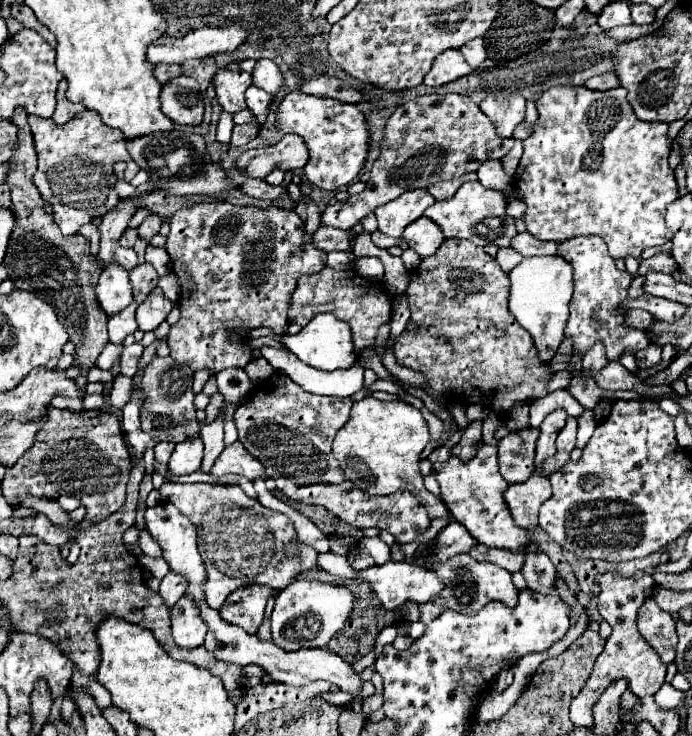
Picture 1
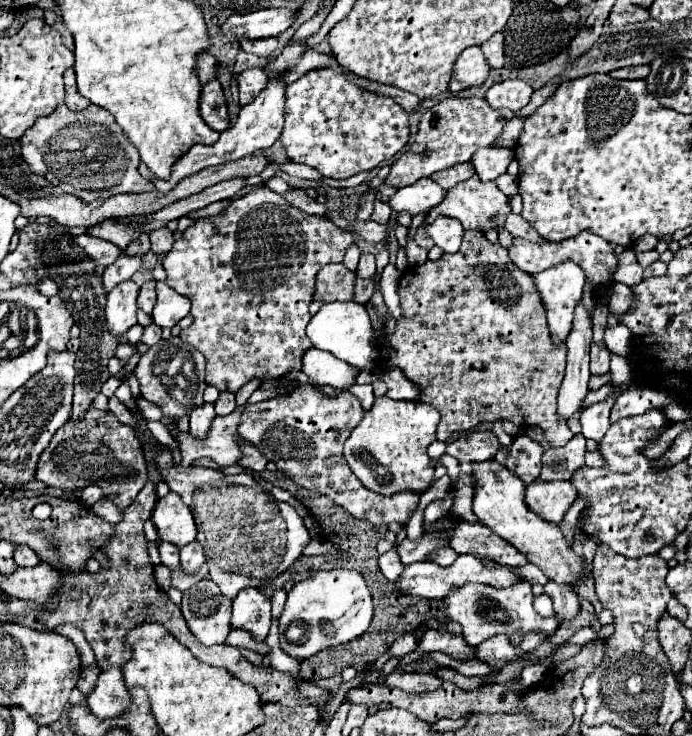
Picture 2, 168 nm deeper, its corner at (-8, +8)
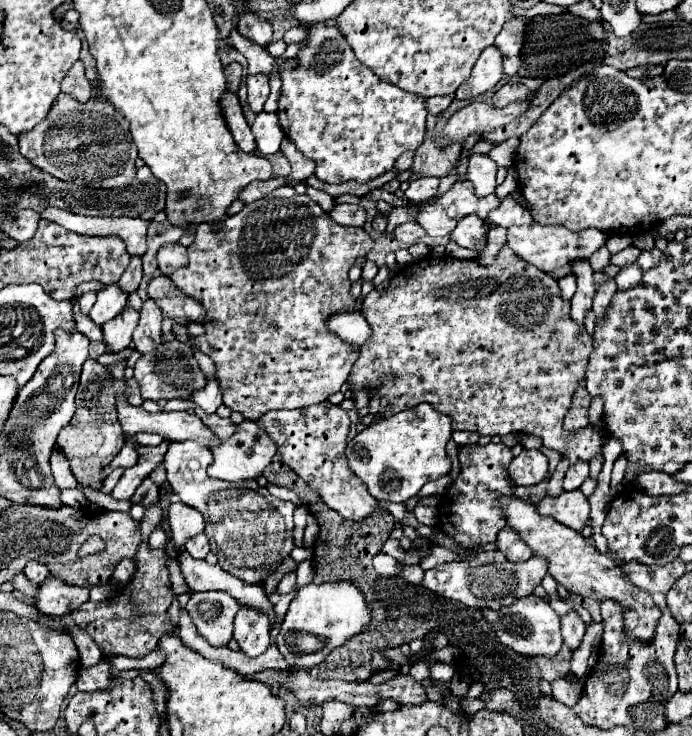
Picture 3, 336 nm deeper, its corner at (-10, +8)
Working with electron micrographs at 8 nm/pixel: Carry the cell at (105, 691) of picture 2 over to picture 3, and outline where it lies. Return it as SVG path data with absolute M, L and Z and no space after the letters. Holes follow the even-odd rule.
M106 660L98 662L96 666L92 668L82 668L78 672L78 678L76 678L76 688L82 690L82 692L92 692L92 690L102 690L102 688L108 688L108 684L112 682L110 678L110 664Z

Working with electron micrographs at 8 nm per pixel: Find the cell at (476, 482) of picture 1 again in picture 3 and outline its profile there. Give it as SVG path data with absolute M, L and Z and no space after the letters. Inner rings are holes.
M514 496L500 500L500 504L506 512L506 522L522 536L522 540L534 550L536 556L542 556L550 562L548 574L552 574L558 584L562 584L568 592L580 594L584 598L592 598L598 602L604 602L604 600L618 602L624 608L622 610L624 612L624 632L632 636L634 640L642 640L642 642L652 640L654 628L660 620L660 608L656 608L648 592L636 588L628 580L620 564L616 564L610 556L596 552L596 546L592 546L592 542L584 538L580 532L572 528L564 528L564 524L556 524L556 520L548 516L540 516L534 504L514 498Z

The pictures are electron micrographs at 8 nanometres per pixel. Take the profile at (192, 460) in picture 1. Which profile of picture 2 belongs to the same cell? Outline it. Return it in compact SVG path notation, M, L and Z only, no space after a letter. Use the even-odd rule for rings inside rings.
M202 404L194 408L194 412L190 414L190 436L194 436L194 440L206 440L214 416L214 404Z

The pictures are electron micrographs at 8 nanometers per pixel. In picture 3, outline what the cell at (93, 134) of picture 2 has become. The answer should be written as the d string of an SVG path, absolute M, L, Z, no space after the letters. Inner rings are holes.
M60 92L48 112L48 120L24 132L24 136L18 136L18 142L20 154L26 160L58 180L78 182L90 188L120 188L136 178L134 160L138 152L130 136L128 120L124 120L108 100L90 98L82 104Z

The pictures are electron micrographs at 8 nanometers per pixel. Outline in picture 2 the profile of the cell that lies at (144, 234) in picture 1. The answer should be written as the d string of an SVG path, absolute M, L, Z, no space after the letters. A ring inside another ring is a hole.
M158 228L158 230L150 232L150 242L152 242L152 252L160 254L160 252L168 252L172 248L174 238L168 228Z

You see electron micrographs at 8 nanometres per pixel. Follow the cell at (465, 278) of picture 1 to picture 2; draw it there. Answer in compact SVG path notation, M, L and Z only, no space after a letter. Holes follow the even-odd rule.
M466 230L458 252L408 266L402 272L398 296L402 320L398 322L396 332L378 344L378 360L380 364L388 362L400 368L406 378L420 388L420 400L438 408L442 416L438 424L438 440L446 442L454 432L472 430L480 422L494 420L510 420L518 426L540 426L552 448L560 448L572 438L566 420L556 416L556 396L566 368L566 346L556 348L550 342L544 308L534 282L510 260L506 248L490 244L482 232ZM498 276L508 276L518 296L496 296L496 282L498 286L504 282L504 278Z

